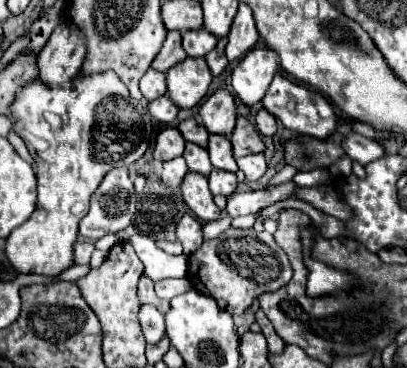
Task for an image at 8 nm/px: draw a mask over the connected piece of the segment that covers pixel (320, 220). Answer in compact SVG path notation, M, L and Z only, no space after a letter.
M285 199L268 206L256 213L256 221L265 221L271 218L275 213L283 209L294 208L307 214L316 225L320 235L323 238L340 238L346 234L345 225L342 221L326 215L324 212L314 208L310 203L298 199Z

